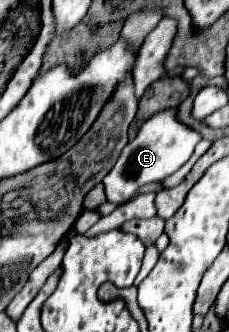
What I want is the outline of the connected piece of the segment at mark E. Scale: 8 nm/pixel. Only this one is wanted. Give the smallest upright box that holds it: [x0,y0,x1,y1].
[104,109,202,205]

